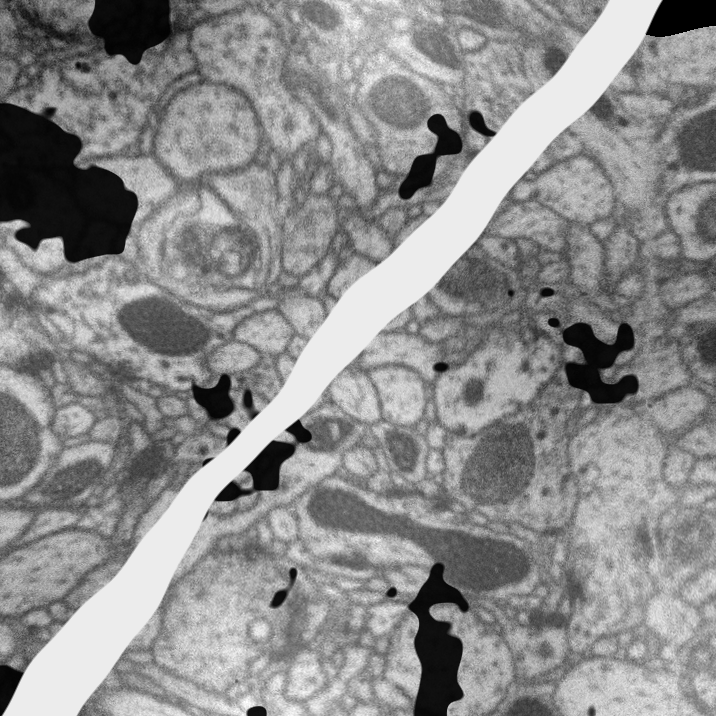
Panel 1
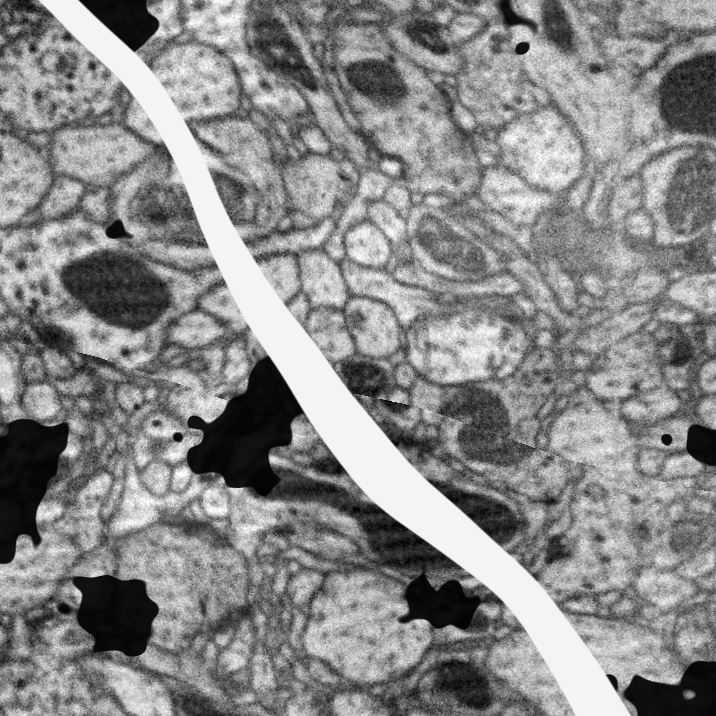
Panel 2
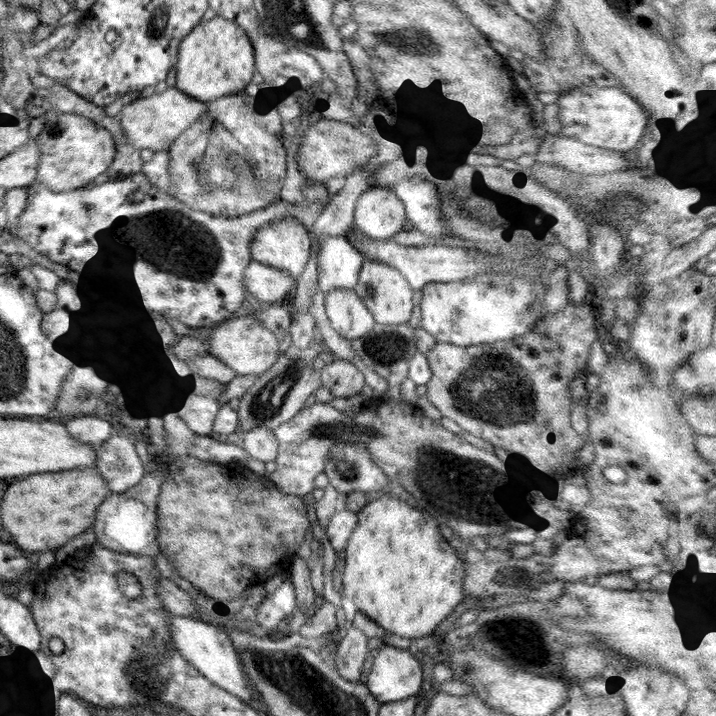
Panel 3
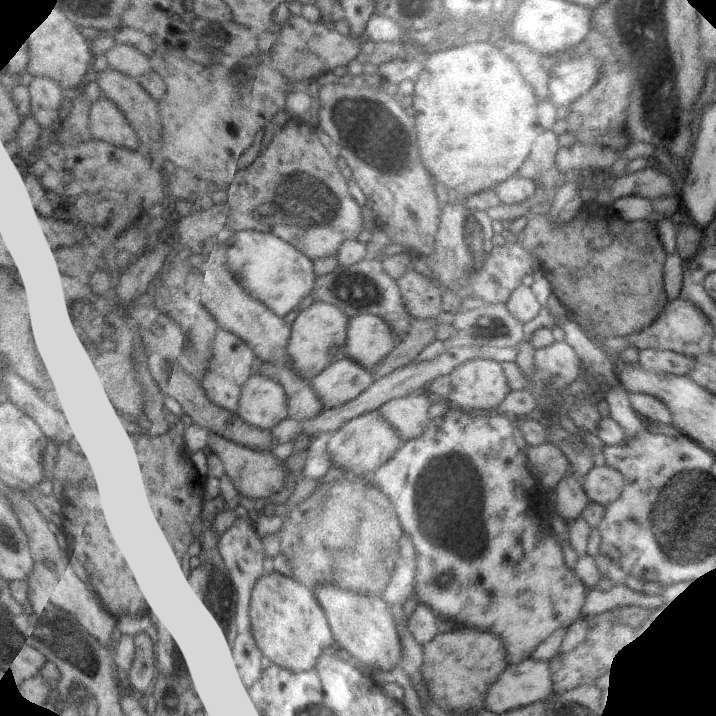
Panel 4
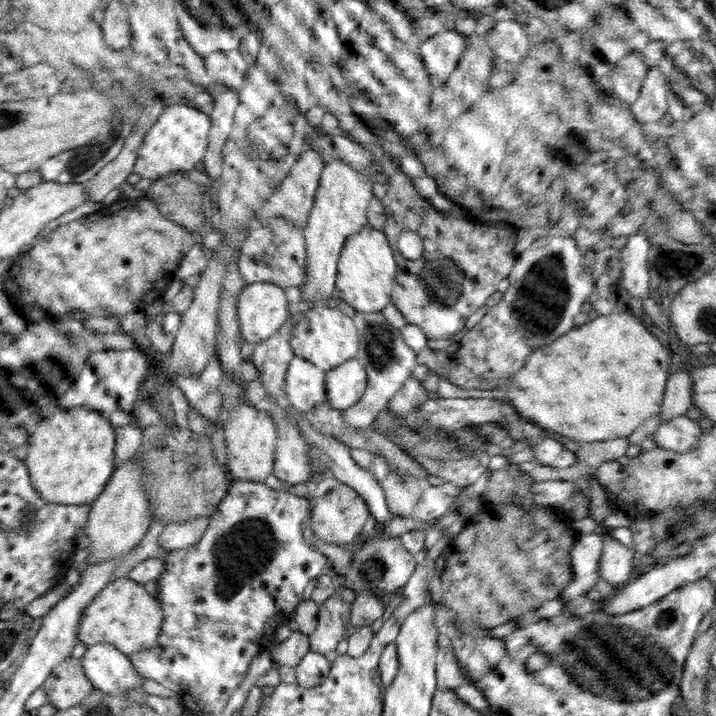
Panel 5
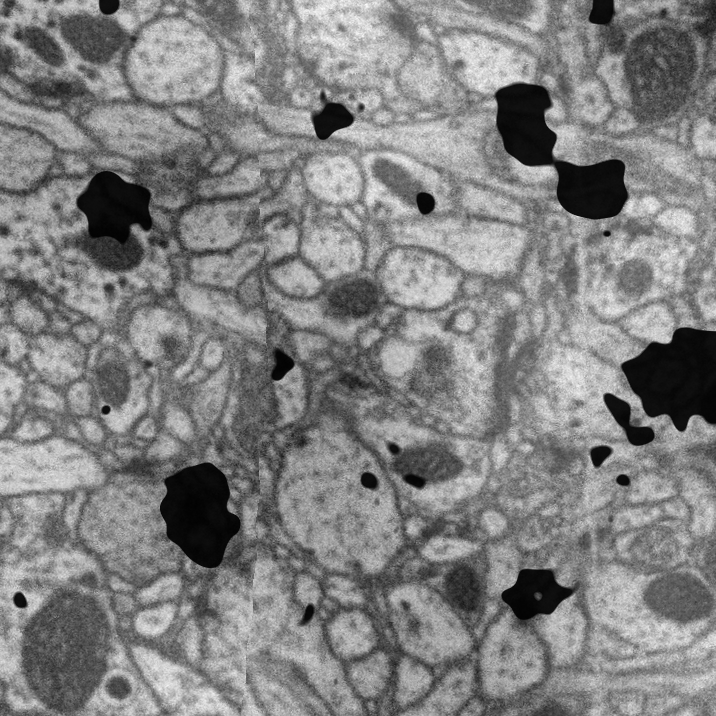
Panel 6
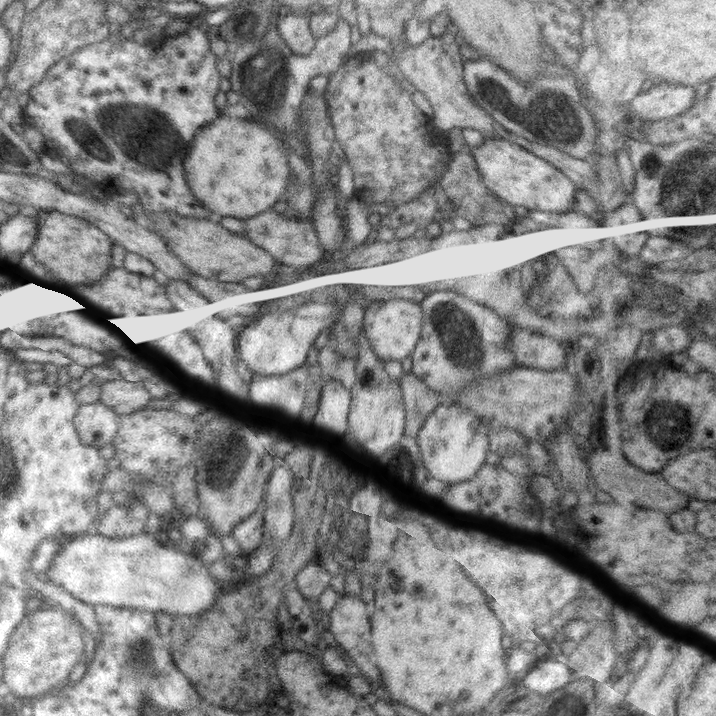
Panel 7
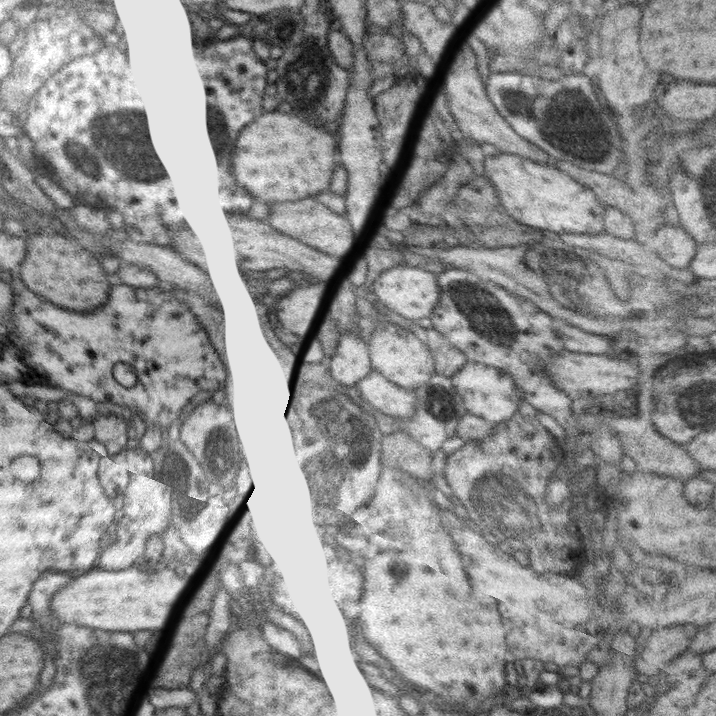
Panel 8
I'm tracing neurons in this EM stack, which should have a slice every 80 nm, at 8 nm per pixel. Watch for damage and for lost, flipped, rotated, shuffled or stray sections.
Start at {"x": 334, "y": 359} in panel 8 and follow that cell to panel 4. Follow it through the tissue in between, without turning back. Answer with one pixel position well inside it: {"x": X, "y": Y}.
{"x": 340, "y": 382}

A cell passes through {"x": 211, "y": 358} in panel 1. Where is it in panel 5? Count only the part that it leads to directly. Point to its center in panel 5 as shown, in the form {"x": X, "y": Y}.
{"x": 291, "y": 464}

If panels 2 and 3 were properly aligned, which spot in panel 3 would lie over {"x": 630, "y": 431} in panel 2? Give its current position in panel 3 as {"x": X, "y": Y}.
{"x": 681, "y": 414}

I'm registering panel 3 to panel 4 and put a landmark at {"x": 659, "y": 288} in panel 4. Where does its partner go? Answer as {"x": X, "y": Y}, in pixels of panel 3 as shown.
{"x": 173, "y": 549}

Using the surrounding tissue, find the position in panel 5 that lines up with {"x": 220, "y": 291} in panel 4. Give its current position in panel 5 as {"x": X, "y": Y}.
{"x": 327, "y": 227}

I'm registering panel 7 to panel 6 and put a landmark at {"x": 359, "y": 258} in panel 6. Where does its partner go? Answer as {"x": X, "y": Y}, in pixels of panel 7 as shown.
{"x": 398, "y": 426}

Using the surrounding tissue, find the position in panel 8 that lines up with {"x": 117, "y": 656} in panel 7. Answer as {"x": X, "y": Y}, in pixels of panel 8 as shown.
{"x": 88, "y": 673}

